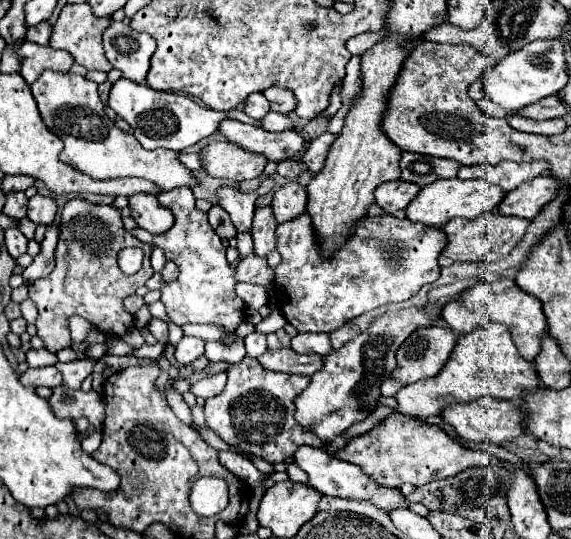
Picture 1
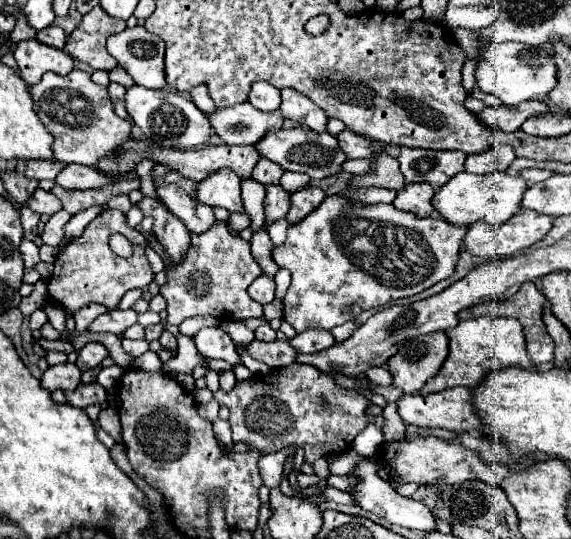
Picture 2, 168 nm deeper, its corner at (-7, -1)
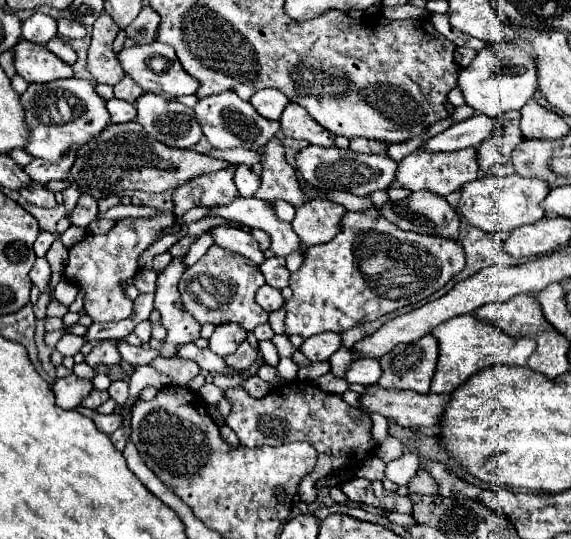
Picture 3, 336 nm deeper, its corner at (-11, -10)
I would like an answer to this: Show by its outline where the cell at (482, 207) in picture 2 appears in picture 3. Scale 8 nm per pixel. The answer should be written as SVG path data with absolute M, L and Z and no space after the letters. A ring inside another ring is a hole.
M511 174L505 178L485 176L465 184L459 198L459 212L469 224L481 228L483 232L507 232L515 230L523 224L533 224L545 218L545 210L541 208L543 198L549 194L549 184L541 178L525 178L519 174Z

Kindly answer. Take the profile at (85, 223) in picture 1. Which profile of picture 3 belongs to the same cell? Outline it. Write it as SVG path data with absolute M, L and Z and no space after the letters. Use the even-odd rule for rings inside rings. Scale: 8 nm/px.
M163 212L153 218L121 218L111 232L103 236L87 234L69 250L65 276L81 290L85 290L85 312L93 318L93 322L117 322L131 316L133 302L125 296L119 282L129 280L137 274L137 260L143 250L173 226L175 216L171 212Z

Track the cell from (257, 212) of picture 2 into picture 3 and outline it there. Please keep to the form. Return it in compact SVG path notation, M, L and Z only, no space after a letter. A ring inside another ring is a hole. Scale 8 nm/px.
M239 164L235 170L235 184L241 196L253 196L255 190L259 188L259 176L253 174L249 166Z

